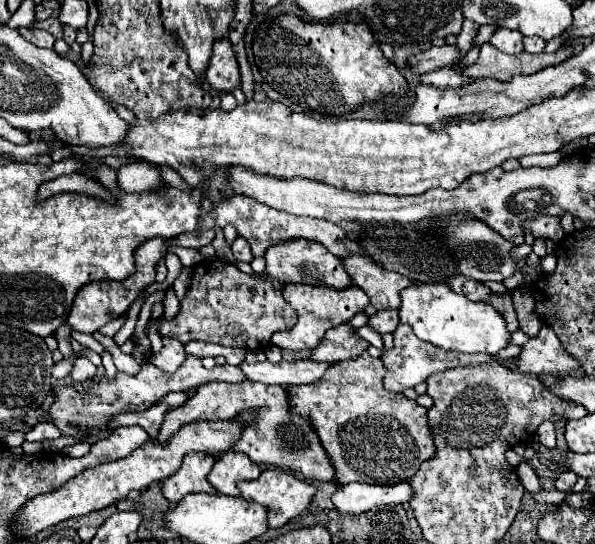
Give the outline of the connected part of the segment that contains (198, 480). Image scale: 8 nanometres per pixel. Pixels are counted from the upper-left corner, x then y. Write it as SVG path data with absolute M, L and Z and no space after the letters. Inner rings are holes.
M197 451L187 453L177 473L161 481L161 491L165 499L171 503L177 503L179 499L183 499L183 495L189 495L189 493L217 493L207 483L207 475L213 463L215 459L211 459L209 453L197 453Z

